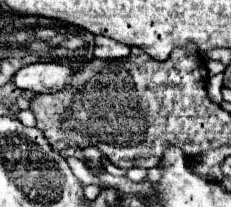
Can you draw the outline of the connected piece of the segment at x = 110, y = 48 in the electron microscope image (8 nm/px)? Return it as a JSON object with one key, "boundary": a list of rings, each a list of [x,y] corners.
{"boundary":[[[103,35],[95,37],[95,57],[97,59],[123,59],[129,55],[129,47],[123,43],[117,43],[113,39],[107,39]]]}

